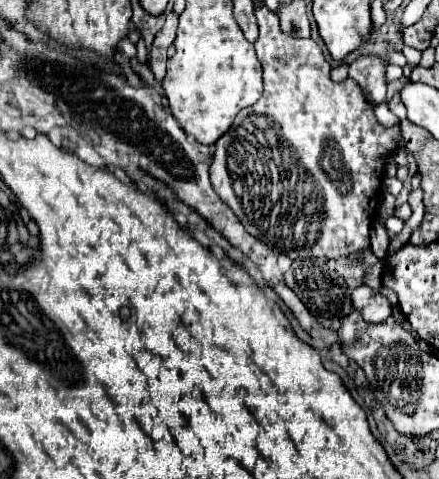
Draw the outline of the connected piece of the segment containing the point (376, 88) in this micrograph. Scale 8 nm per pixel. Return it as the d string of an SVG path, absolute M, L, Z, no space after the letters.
M368 54L356 58L350 64L350 78L354 78L362 86L364 96L370 98L372 102L380 104L386 100L386 90L388 90L386 62L380 56Z

